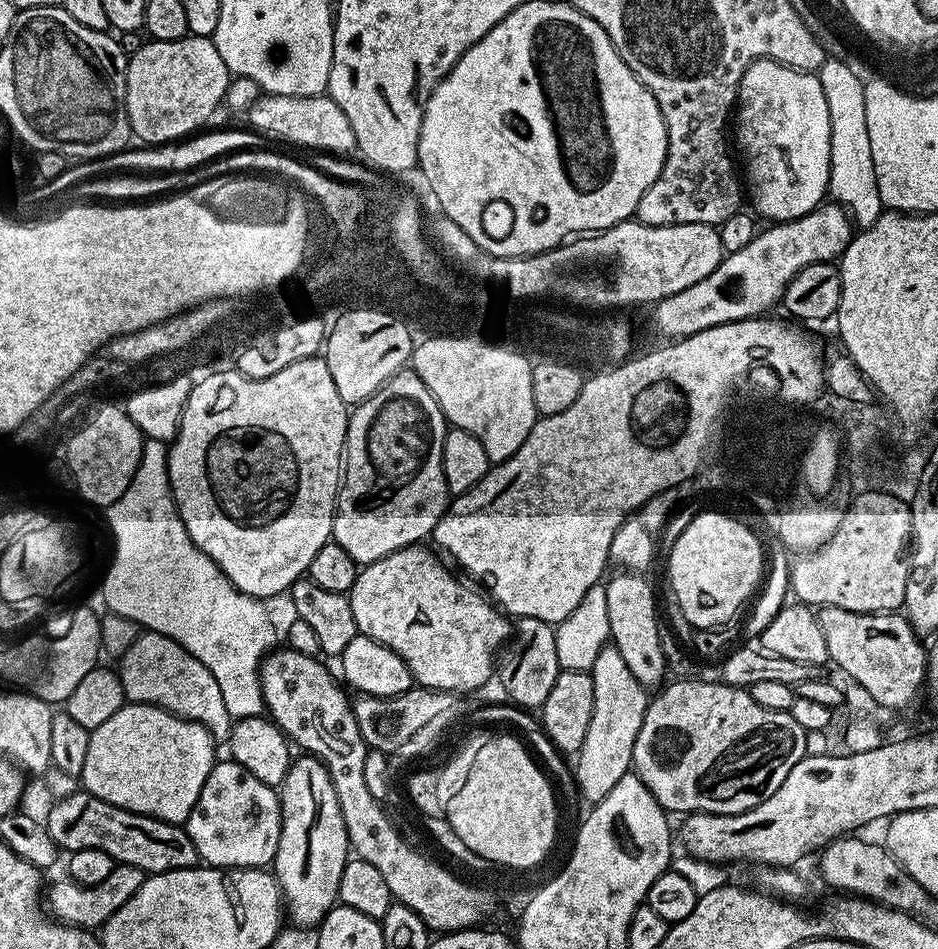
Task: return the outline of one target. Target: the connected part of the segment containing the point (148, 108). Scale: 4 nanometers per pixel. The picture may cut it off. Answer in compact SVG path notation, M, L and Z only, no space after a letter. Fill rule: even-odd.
M191 34L182 37L180 40L153 40L149 39L142 45L128 61L128 73L126 74L126 94L124 95L124 110L128 114L128 126L133 137L144 140L148 146L163 146L173 142L183 141L185 138L191 137L193 134L199 133L205 127L204 123L211 118L216 112L216 107L224 104L224 95L228 93L228 85L230 83L230 73L226 62L222 62L222 54L218 54L215 39L206 36L193 36Z

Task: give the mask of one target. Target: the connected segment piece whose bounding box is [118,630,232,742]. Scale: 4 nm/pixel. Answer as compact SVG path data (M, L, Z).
M141 631L120 658L118 666L125 699L129 703L153 704L185 720L200 723L212 733L213 740L226 742L231 736L232 719L226 710L222 690L214 674L202 662L165 635L156 631Z

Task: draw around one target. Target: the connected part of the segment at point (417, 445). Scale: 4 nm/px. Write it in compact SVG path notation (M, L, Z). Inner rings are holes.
M402 390L402 400L384 398L378 406L372 397L368 422L360 422L360 430L372 436L372 449L367 459L384 476L360 476L362 464L343 464L340 494L336 498L336 517L332 523L332 540L357 566L373 564L386 554L394 554L411 544L427 541L444 517L450 493L442 470L442 458L432 462L436 446L436 430L428 418L432 414L410 406L410 394ZM384 404L394 404L384 412ZM386 494L390 496L390 512L386 510Z

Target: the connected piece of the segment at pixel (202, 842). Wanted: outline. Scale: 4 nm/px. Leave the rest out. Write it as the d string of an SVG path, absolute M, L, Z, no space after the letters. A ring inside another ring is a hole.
M231 758L221 759L210 770L194 810L190 810L186 831L194 842L197 857L213 868L267 869L276 859L282 830L280 797L271 784L263 784L250 770Z

